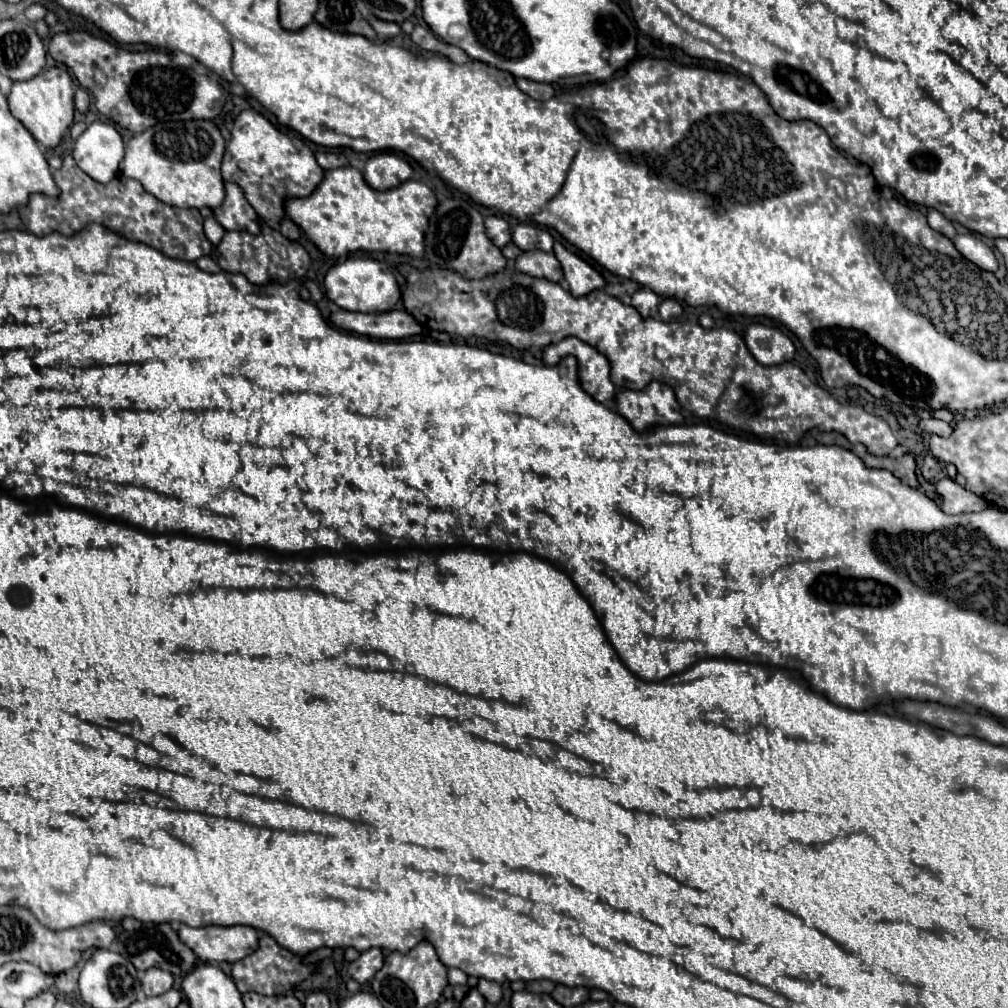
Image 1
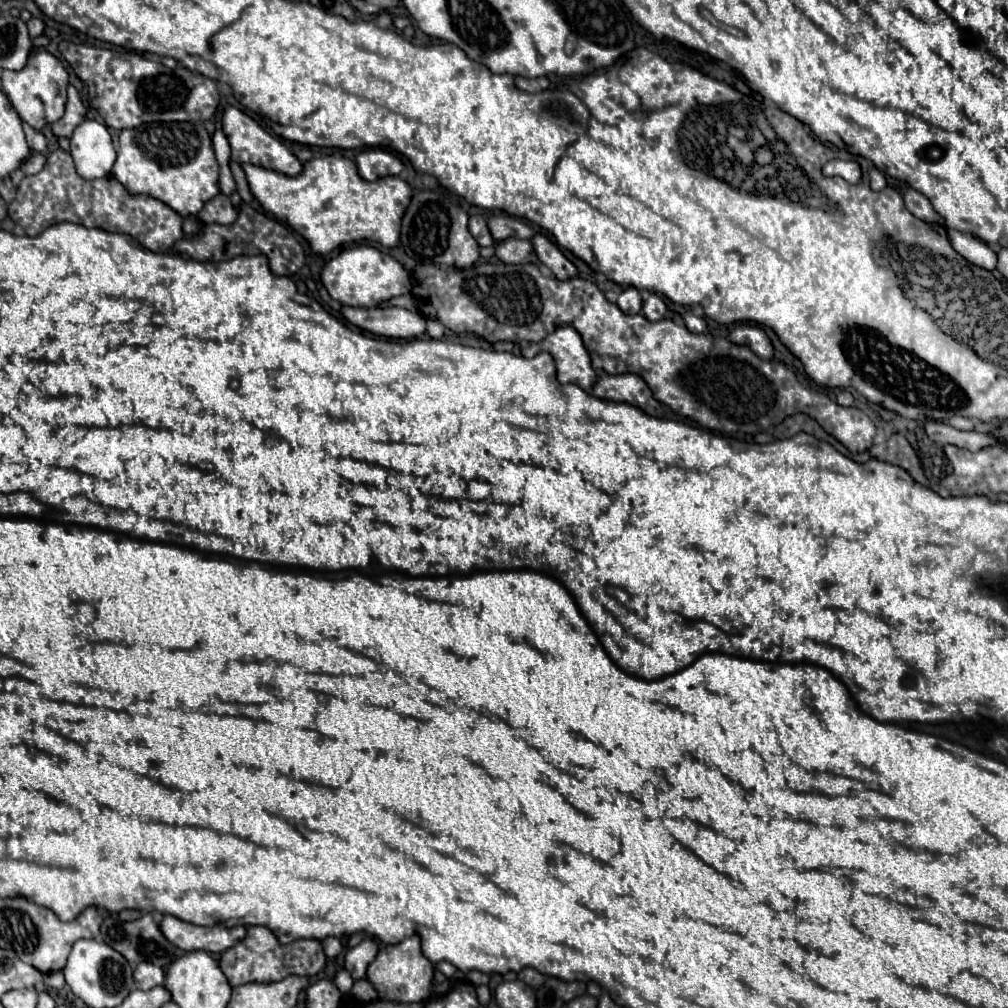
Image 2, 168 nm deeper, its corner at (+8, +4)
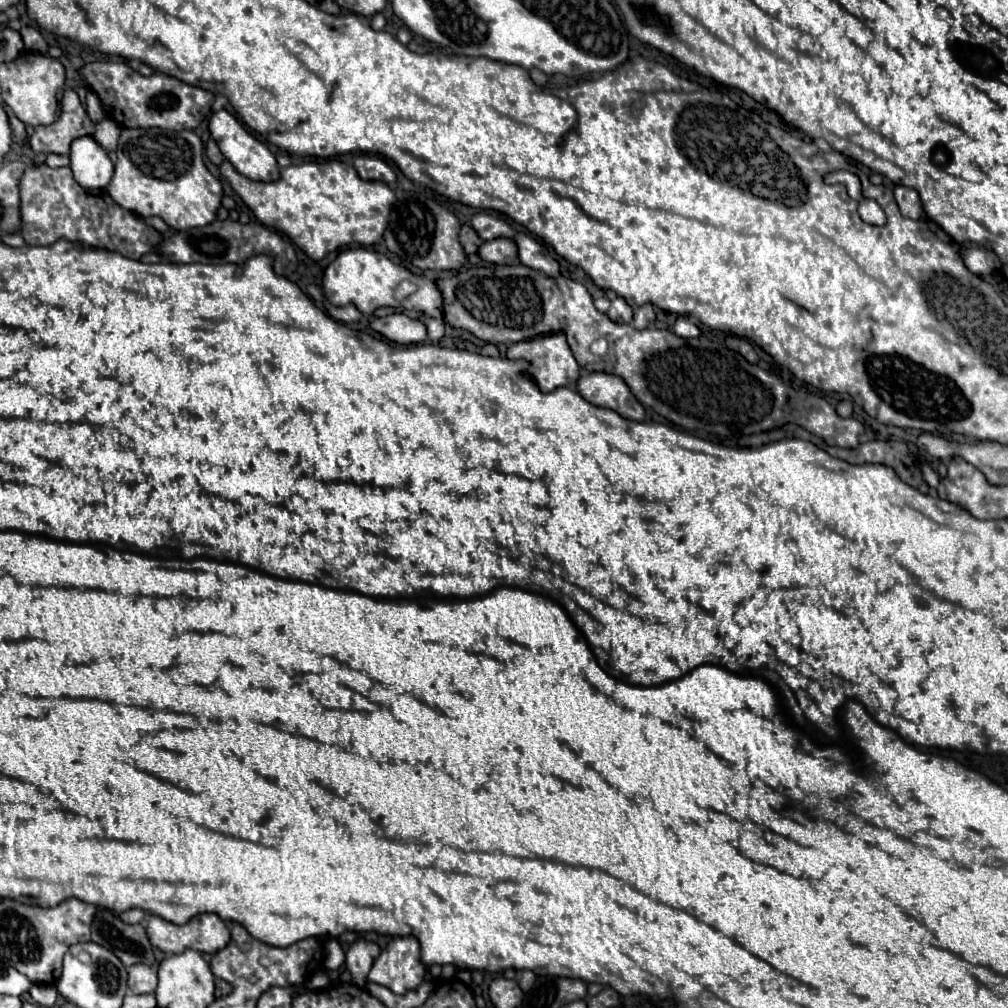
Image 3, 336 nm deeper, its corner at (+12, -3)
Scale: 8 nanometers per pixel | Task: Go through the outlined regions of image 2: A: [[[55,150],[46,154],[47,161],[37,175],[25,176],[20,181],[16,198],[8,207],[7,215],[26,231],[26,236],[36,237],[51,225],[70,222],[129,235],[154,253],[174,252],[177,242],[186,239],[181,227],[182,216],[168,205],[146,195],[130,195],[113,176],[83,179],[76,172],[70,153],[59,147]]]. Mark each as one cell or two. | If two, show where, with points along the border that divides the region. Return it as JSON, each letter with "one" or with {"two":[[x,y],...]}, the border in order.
{"A":"one"}

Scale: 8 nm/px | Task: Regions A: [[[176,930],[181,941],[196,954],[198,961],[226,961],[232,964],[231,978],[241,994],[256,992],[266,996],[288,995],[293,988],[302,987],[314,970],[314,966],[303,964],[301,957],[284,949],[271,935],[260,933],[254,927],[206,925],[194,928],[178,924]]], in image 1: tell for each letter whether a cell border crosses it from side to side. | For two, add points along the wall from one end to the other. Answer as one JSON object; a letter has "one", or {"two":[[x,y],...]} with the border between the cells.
{"A":{"two":[[260,933],[256,950],[236,960],[233,964]]}}

